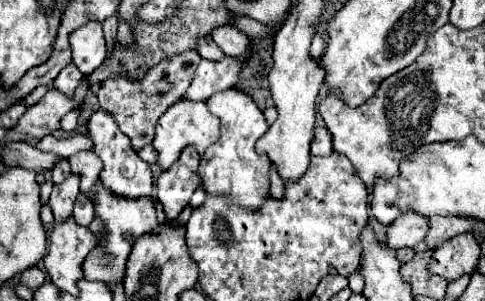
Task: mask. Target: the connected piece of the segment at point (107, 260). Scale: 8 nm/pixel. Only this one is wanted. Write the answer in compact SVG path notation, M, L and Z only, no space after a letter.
M98 180L96 184L96 212L102 218L102 222L108 228L106 234L106 244L96 246L92 254L84 260L84 278L86 280L100 280L100 282L122 282L124 278L124 266L130 254L132 244L144 236L144 234L156 234L160 230L160 222L156 216L156 208L150 198L140 198L140 200L128 200L120 196L112 196L106 188L102 188L102 182Z

